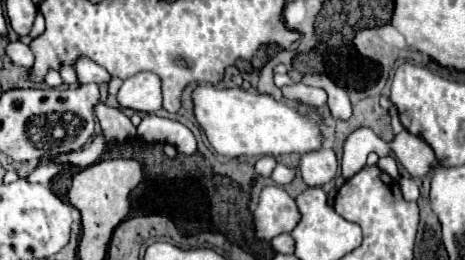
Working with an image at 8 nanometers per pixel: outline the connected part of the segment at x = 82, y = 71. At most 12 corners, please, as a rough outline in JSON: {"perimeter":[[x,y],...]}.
{"perimeter":[[88,57],[74,63],[78,83],[110,81],[108,71]]}

